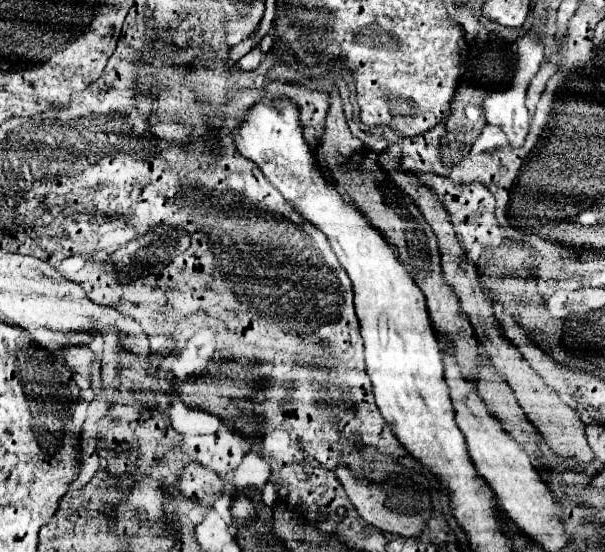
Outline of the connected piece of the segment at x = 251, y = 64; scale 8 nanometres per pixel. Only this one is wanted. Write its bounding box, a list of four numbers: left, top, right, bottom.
[233,46,263,72]

